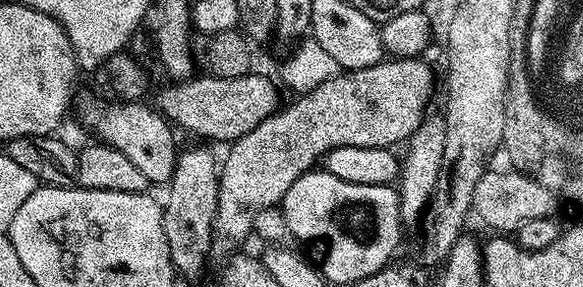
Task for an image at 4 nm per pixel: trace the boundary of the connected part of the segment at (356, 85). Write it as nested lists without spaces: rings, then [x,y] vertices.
[[[385,58],[374,66],[354,68],[341,71],[339,76],[332,77],[330,82],[322,82],[314,90],[297,95],[293,104],[285,103],[272,113],[270,118],[258,122],[250,134],[242,134],[231,145],[228,157],[223,157],[219,165],[220,185],[218,186],[218,206],[216,216],[212,219],[213,261],[227,261],[234,250],[247,236],[253,235],[252,220],[258,210],[275,208],[281,203],[290,190],[290,186],[302,174],[313,171],[323,161],[330,150],[338,146],[374,146],[375,148],[392,148],[403,145],[418,130],[418,126],[429,115],[428,103],[432,100],[433,65],[423,59],[397,60]]]

